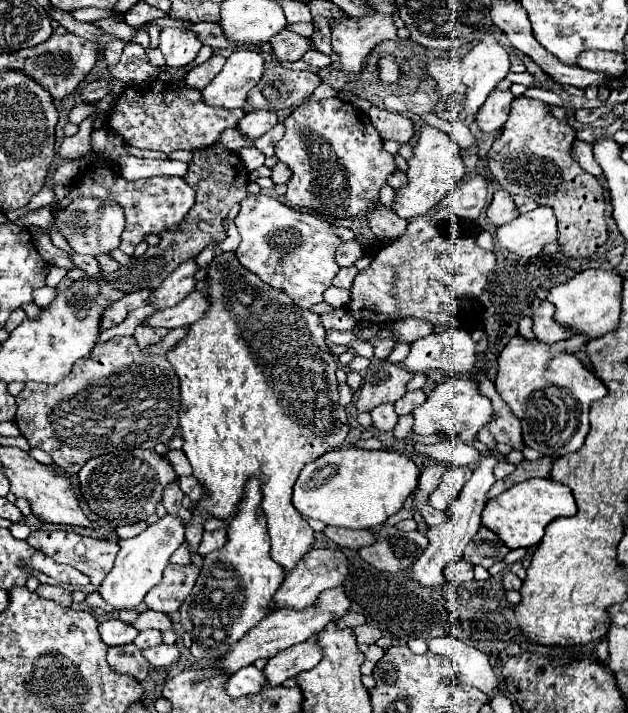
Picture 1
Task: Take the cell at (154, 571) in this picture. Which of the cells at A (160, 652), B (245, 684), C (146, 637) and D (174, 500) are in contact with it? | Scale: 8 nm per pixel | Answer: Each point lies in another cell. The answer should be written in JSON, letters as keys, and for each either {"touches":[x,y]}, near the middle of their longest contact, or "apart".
{"A":"apart","B":"apart","C":"apart","D":{"touches":[178,516]}}

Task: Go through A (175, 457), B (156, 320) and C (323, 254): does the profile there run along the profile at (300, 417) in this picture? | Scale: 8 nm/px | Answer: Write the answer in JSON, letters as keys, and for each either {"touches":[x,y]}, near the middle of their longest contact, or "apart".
{"A":{"touches":[188,460]},"B":{"touches":[205,310]},"C":{"touches":[268,283]}}

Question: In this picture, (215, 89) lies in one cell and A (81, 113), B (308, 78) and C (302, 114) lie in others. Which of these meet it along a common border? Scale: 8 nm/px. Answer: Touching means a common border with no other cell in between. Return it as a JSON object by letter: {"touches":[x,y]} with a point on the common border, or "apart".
{"A":"apart","B":{"touches":[256,85]},"C":"apart"}

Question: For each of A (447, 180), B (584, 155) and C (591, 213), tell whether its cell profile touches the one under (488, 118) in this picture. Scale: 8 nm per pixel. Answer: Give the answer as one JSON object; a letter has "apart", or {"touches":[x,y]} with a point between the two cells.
{"A":"apart","B":"apart","C":{"touches":[508,115]}}

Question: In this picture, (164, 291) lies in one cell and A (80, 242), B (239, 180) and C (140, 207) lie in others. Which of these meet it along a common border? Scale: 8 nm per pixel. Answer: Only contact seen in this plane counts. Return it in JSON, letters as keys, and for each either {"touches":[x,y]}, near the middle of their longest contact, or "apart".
{"A":"apart","B":{"touches":[171,273]},"C":"apart"}

